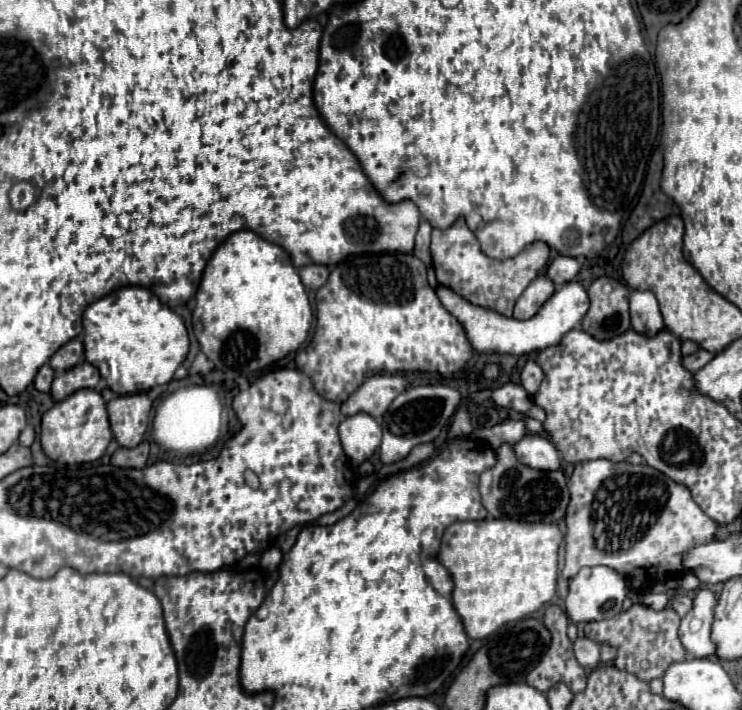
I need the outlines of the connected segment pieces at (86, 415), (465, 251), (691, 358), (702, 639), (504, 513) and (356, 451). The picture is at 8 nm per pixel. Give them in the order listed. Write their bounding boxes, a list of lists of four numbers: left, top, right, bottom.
[[41,389,113,463],[431,221,551,317],[681,351,713,373],[679,589,717,657],[479,443,571,523],[339,413,381,467]]

